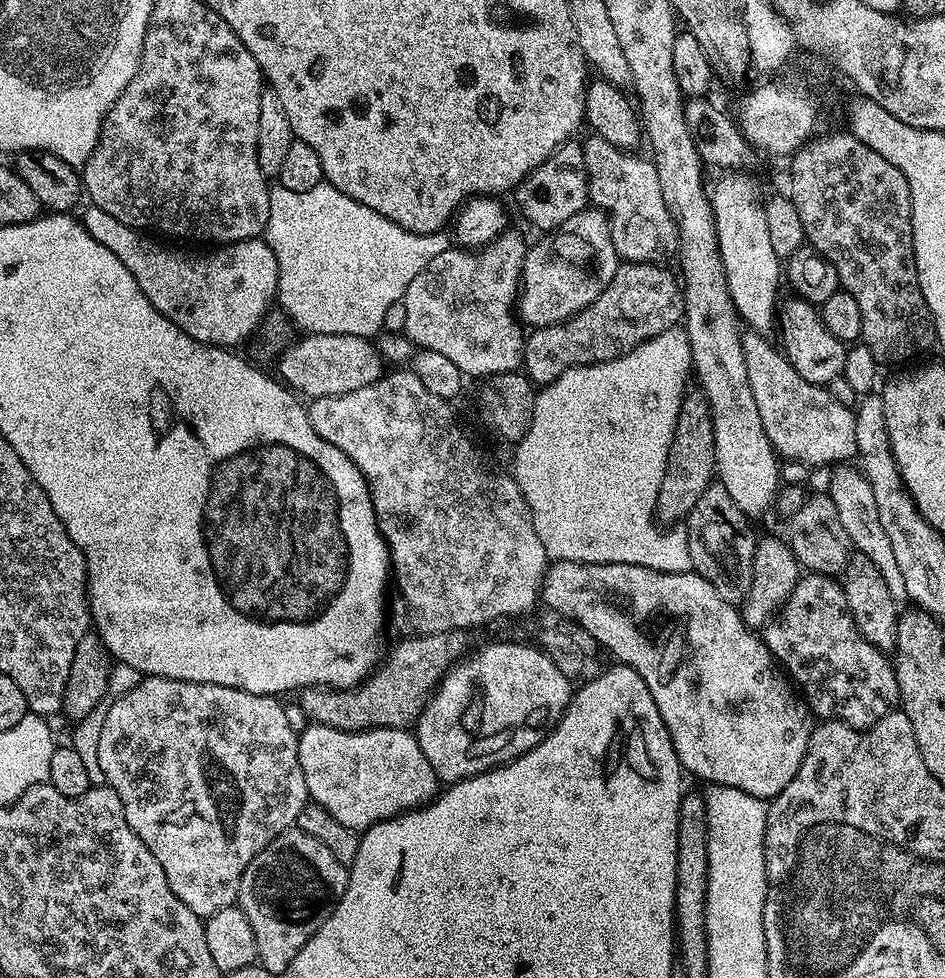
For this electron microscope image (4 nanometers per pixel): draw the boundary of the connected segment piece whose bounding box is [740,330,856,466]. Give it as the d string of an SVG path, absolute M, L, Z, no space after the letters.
M751 330L745 331L741 335L742 354L746 362L746 374L750 378L750 390L754 390L754 403L758 405L758 414L762 418L762 430L766 430L766 438L772 443L772 450L777 457L783 458L785 461L800 461L807 466L814 466L814 464L830 464L834 460L836 462L848 462L848 459L853 459L856 456L856 413L851 408L842 406L842 402L834 402L834 398L830 398L827 387L811 384L802 378L802 374L798 374L798 370L794 370L794 366L790 366L787 356L783 351L776 349L767 341L768 338L765 333L754 332Z

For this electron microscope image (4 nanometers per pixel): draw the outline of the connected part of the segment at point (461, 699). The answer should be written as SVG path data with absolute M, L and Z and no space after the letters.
M490 644L486 648L478 648L457 660L444 673L424 713L414 725L416 740L422 746L422 754L426 754L437 781L448 786L499 768L529 752L548 735L572 703L573 681L562 674L554 662L550 662L543 648L531 648L528 644Z

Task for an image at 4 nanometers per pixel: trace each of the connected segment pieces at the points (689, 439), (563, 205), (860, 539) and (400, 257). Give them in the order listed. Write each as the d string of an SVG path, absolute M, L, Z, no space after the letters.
M692 391L684 393L680 413L672 427L672 441L668 447L668 461L662 474L662 486L658 486L656 516L668 526L675 525L687 517L694 502L698 502L698 498L702 496L702 490L706 490L706 486L713 483L716 476L714 422L710 406L702 391Z
M573 138L556 148L554 154L550 154L550 158L542 162L542 166L538 166L521 184L516 185L515 196L521 214L534 227L541 228L541 233L555 232L558 226L562 226L562 222L570 222L574 214L590 204L583 143Z
M848 466L837 468L840 469L833 474L832 481L829 482L826 492L827 495L832 497L834 506L838 510L838 519L842 521L842 530L846 530L848 543L852 545L859 555L870 558L870 562L878 568L878 574L882 574L882 578L890 590L892 599L897 602L903 601L906 597L906 582L902 582L902 570L898 570L898 562L894 558L894 549L890 546L890 538L886 538L886 530L882 530L882 522L878 522L878 502L874 502L874 490L863 472L859 470L851 472Z
M327 182L305 192L273 187L266 239L280 271L279 307L297 329L305 328L303 331L308 334L375 337L384 327L386 310L401 303L410 282L414 282L438 254L449 248L450 236L448 240L447 235L449 233L444 230L430 234L406 230L390 222L390 218L382 218L382 214L370 210L370 206L346 198L342 190Z

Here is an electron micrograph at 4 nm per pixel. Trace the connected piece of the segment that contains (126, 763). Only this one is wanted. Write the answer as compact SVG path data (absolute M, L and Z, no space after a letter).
M144 676L140 684L134 686L134 690L111 701L112 705L100 724L100 733L96 736L95 767L98 772L100 767L100 772L104 775L103 783L113 788L118 798L122 798L122 810L126 814L126 822L130 822L130 830L134 830L134 834L148 847L150 854L158 858L158 866L162 866L170 890L174 890L177 898L186 902L186 906L190 906L190 910L194 910L194 914L202 918L213 916L218 910L231 908L237 903L240 879L246 866L250 866L250 862L254 862L254 858L262 850L266 850L266 846L270 846L270 842L274 842L278 834L293 827L298 814L302 814L302 806L309 803L306 778L298 762L298 734L290 728L287 707L276 700L279 699L275 695L259 696L241 688L221 684L175 680L165 676Z

